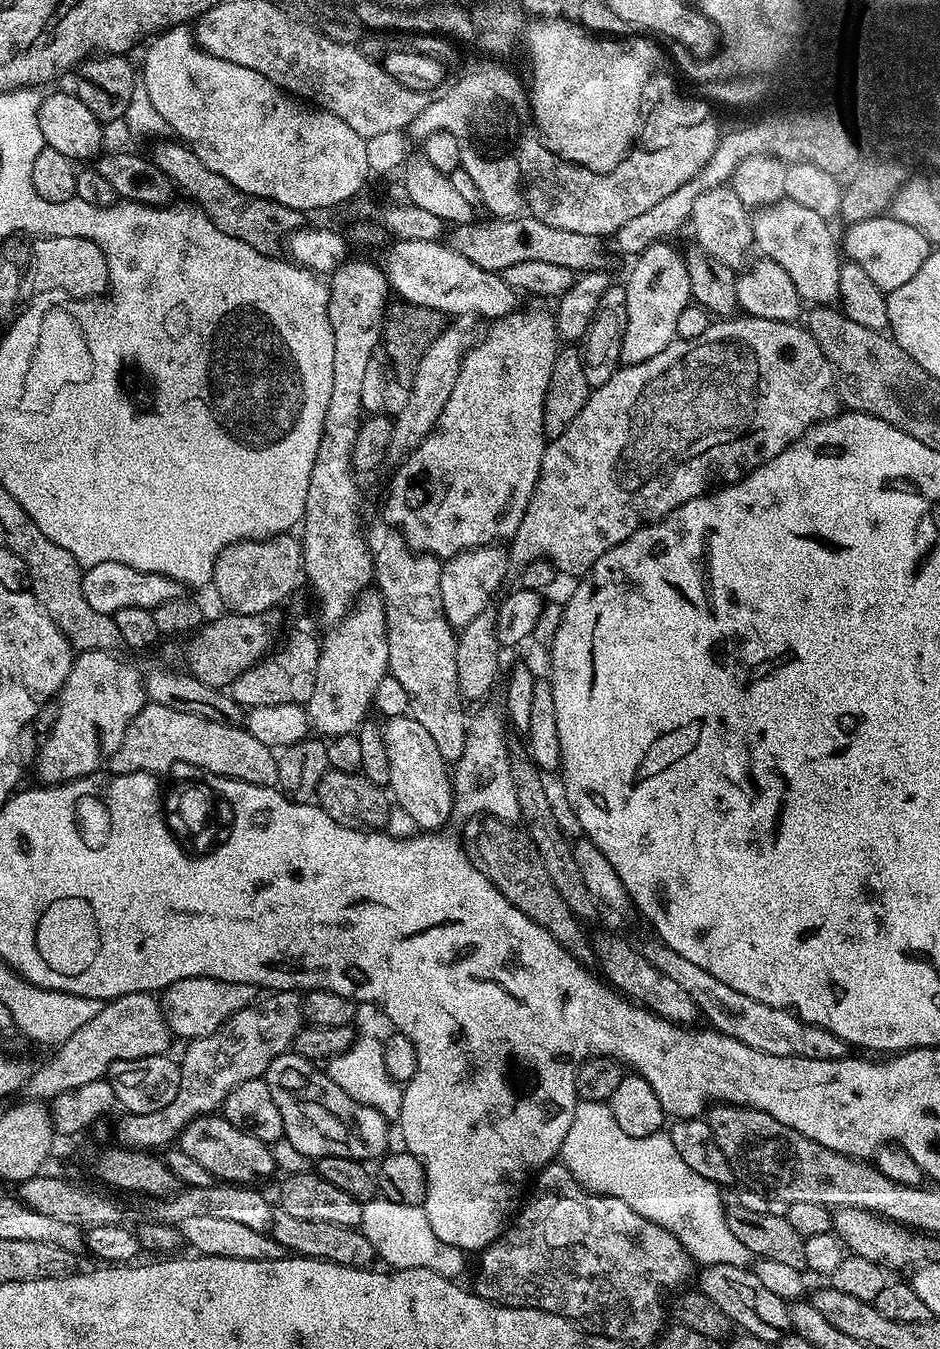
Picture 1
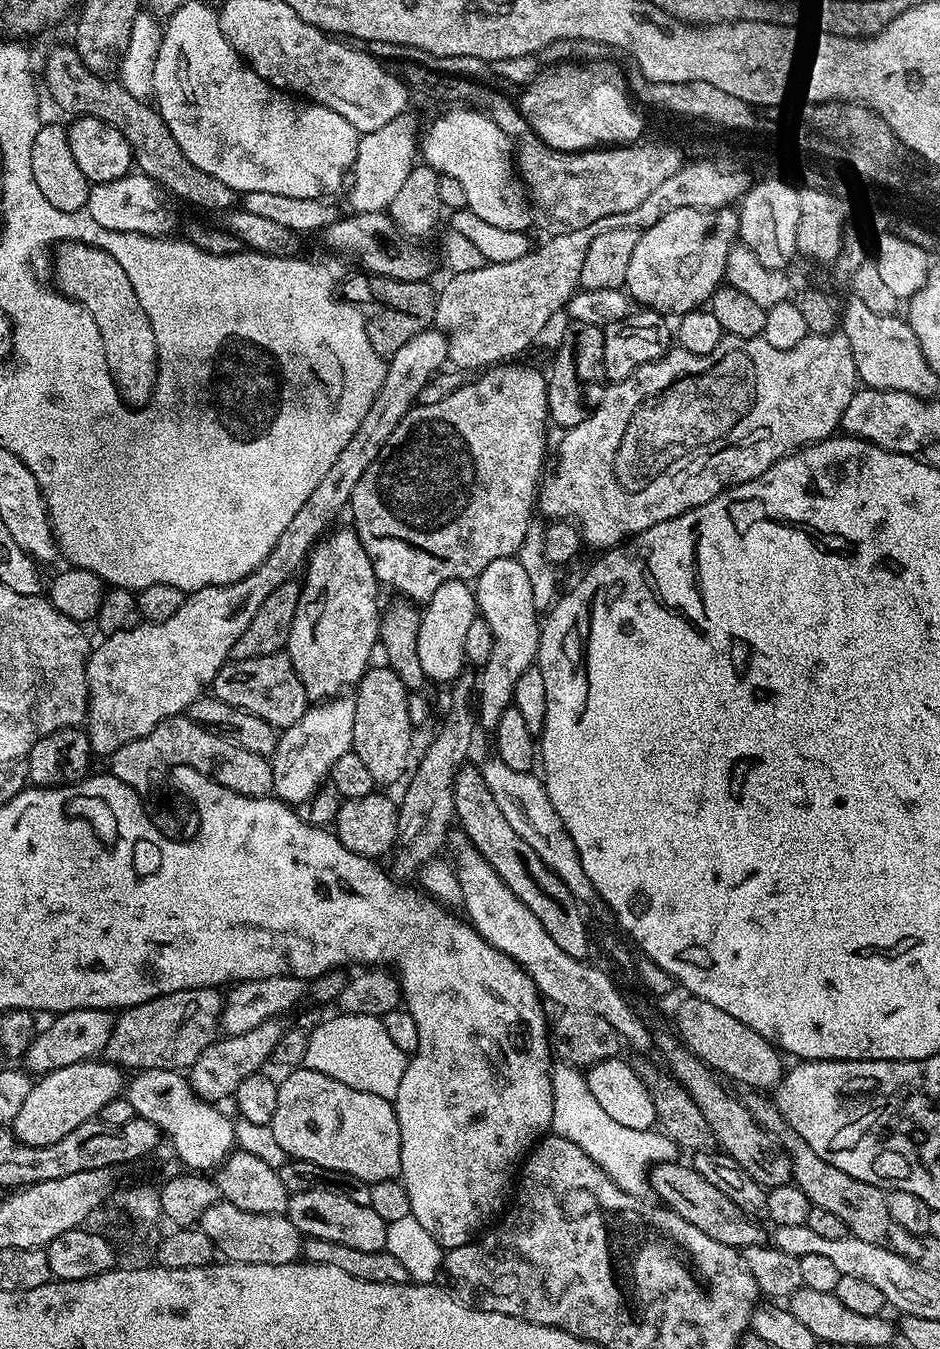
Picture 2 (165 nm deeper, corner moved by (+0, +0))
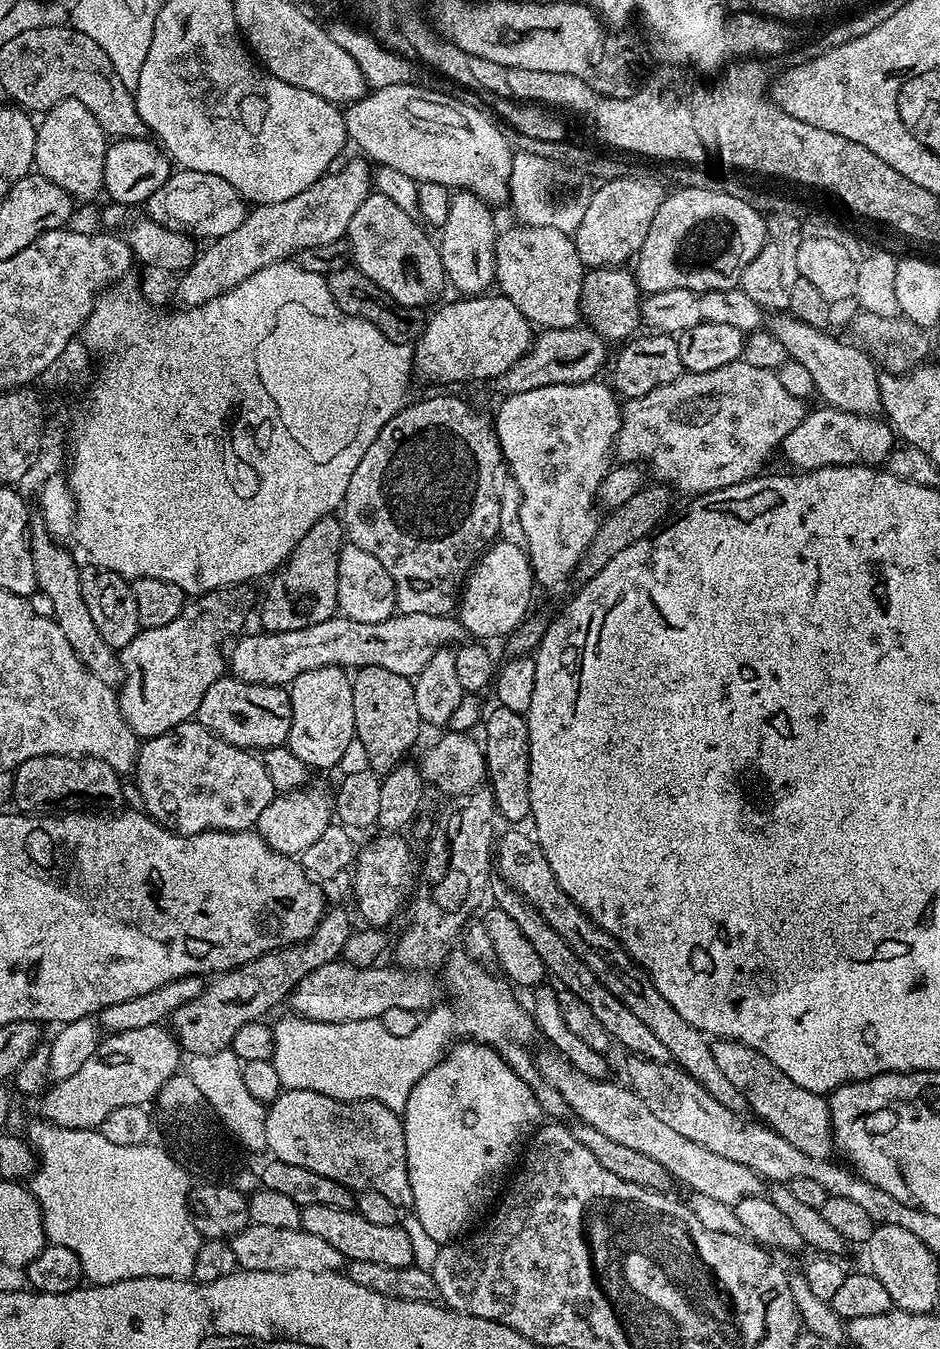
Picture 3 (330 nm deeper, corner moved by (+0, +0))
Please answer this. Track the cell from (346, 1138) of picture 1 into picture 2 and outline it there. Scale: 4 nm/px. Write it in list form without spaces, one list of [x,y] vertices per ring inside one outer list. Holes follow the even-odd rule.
[[[303,1066],[291,1069],[285,1076],[288,1077],[278,1084],[278,1110],[274,1110],[270,1127],[274,1130],[274,1138],[278,1138],[278,1146],[282,1146],[289,1158],[318,1162],[318,1166],[326,1166],[326,1170],[354,1174],[354,1178],[362,1178],[370,1185],[399,1177],[400,1131],[393,1101],[378,1098],[378,1094],[354,1090],[326,1074],[318,1074]]]

